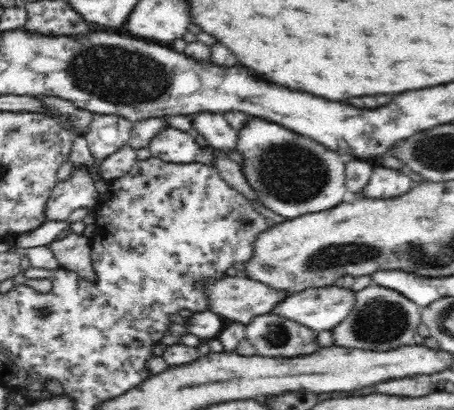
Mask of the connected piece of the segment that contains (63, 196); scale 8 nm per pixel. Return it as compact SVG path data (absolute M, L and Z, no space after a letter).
M82 167L64 181L58 181L46 204L46 220L62 222L80 208L94 211L99 201L99 193L94 187L96 174L90 174Z

